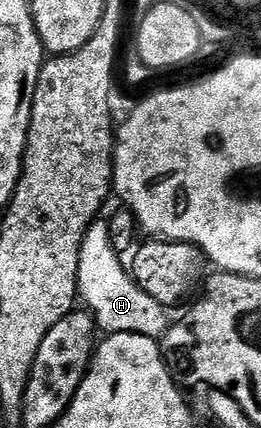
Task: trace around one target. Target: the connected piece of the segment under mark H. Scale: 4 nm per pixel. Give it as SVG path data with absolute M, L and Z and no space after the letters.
M118 260L80 261L78 294L83 305L90 311L92 321L105 335L141 334L147 338L159 339L170 325L169 311L158 300L154 300L153 296L148 296Z

